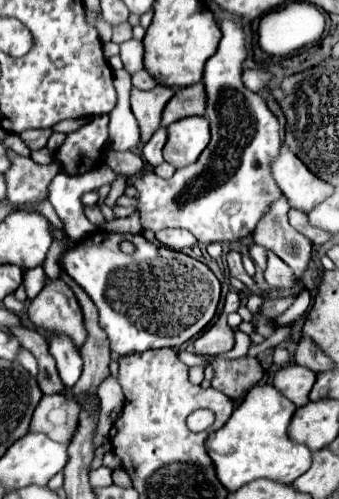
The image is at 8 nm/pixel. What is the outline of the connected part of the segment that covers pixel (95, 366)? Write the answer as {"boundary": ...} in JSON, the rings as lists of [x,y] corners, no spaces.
{"boundary":[[[61,274],[61,280],[65,280],[71,290],[77,294],[77,300],[81,304],[81,310],[85,314],[85,328],[89,332],[87,342],[81,348],[81,358],[83,358],[83,374],[77,382],[77,386],[73,386],[73,396],[75,398],[83,398],[83,396],[97,396],[99,384],[109,376],[109,340],[107,334],[99,328],[97,324],[97,310],[91,302],[91,298],[71,280],[65,278],[65,274]]]}

